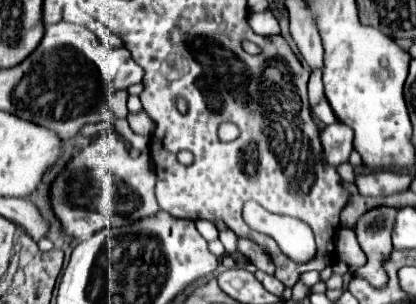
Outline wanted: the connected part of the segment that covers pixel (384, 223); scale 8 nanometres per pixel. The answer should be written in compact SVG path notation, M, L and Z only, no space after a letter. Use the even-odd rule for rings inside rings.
M378 206L362 214L354 226L358 244L366 254L366 264L356 268L352 274L364 278L374 288L386 286L386 270L382 268L382 264L386 264L392 252L390 234L396 214L398 208Z

